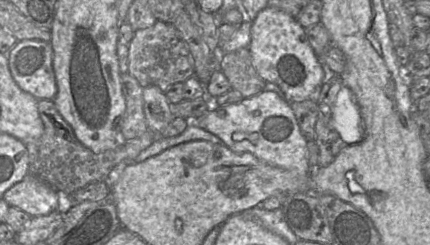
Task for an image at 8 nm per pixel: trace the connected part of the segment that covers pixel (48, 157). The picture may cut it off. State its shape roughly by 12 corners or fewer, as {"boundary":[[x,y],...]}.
{"boundary":[[53,100],[25,145],[29,174],[66,194],[105,181],[116,149],[94,153]]}

